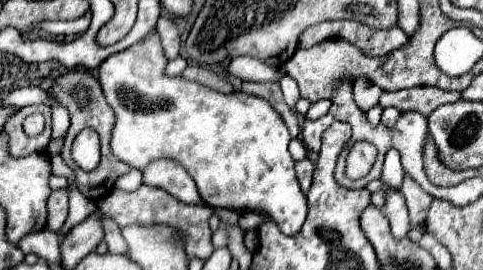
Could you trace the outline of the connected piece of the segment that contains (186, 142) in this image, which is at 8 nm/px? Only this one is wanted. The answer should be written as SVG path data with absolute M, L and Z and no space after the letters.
M150 32L146 40L130 46L124 52L108 56L98 68L98 78L106 102L114 110L116 124L110 148L118 160L142 170L156 158L172 158L180 162L194 178L196 188L210 208L226 208L234 212L260 212L274 218L280 230L288 236L300 232L306 220L306 196L294 174L294 160L288 152L290 134L278 112L262 98L244 92L222 94L198 82L188 82L184 76L166 76L168 58L160 44L158 32Z

